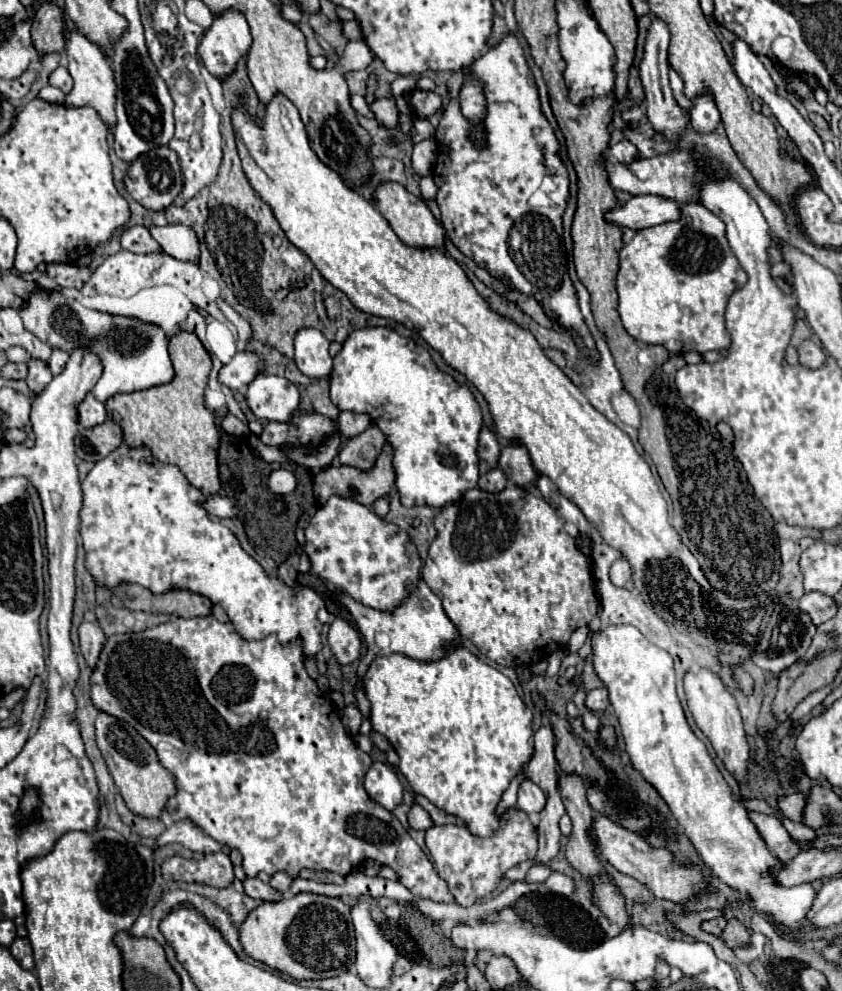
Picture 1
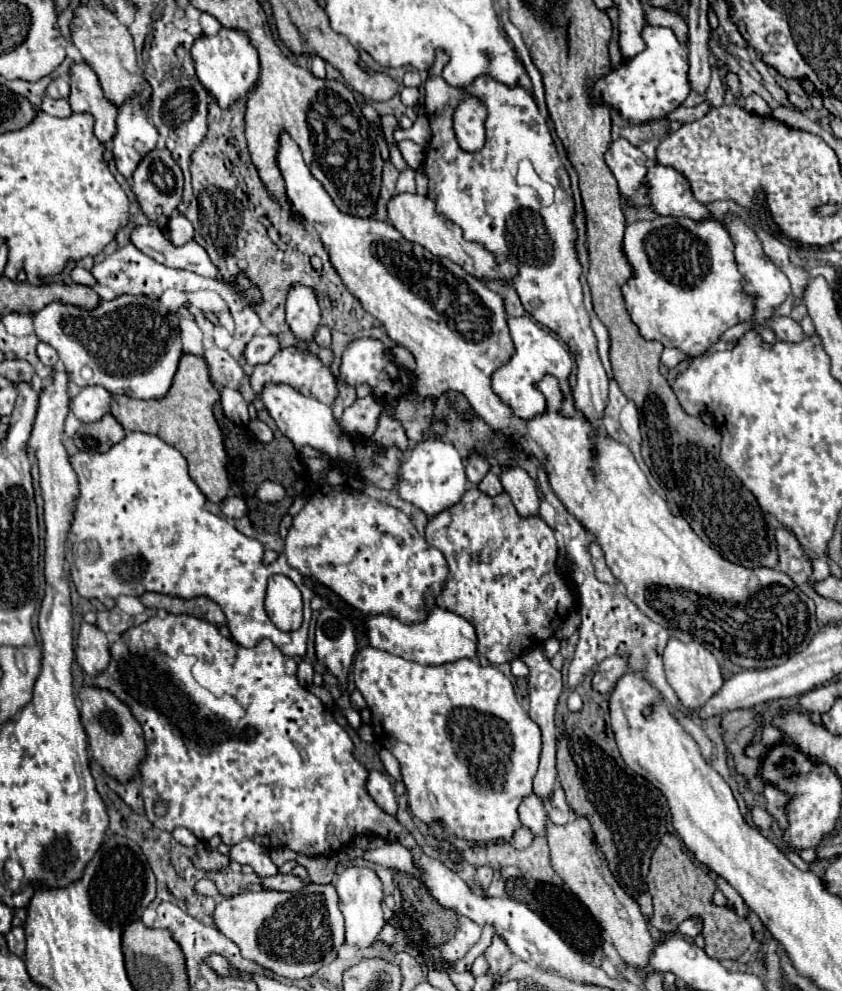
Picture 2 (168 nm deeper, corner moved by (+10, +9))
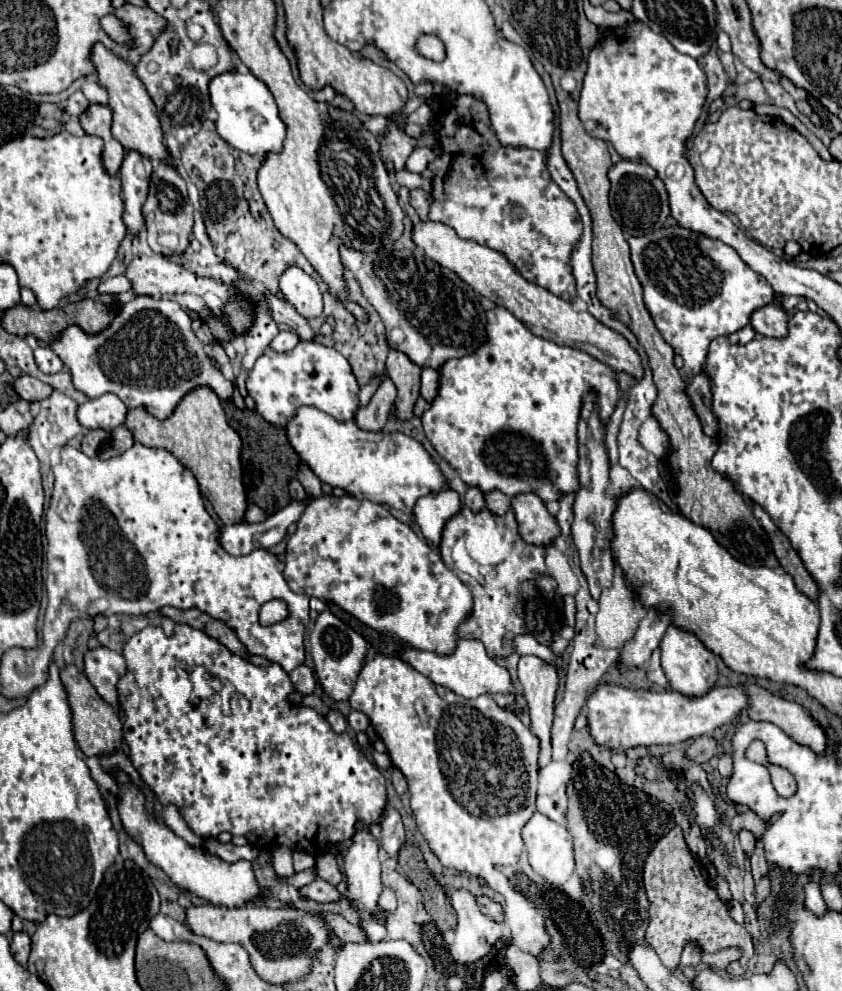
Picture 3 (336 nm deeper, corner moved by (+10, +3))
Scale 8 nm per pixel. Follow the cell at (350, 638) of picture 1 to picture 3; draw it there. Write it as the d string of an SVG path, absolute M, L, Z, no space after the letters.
M322 611L310 633L310 649L314 659L314 671L322 685L322 691L334 701L348 701L366 657L368 647L364 637L358 635L350 625L342 623L334 613Z

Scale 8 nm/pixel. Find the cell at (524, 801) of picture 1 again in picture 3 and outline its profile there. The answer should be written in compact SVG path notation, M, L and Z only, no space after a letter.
M534 813L522 829L522 839L528 849L528 859L530 859L532 869L538 875L542 875L548 883L562 887L574 875L574 869L576 869L574 847L572 847L572 835L566 831L566 827L554 823L552 819L548 819L542 813Z

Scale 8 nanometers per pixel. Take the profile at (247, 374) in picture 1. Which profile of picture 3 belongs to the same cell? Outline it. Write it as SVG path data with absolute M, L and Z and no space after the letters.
M280 331L276 335L276 339L270 343L270 349L274 349L274 351L290 351L290 349L294 349L298 345L298 341L300 341L300 337L294 331Z

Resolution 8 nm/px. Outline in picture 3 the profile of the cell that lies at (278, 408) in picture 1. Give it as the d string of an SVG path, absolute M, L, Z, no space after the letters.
M300 407L288 421L286 433L294 451L322 483L340 487L356 499L368 499L412 515L420 497L442 491L448 485L436 459L422 443L404 433L362 431L354 421L340 423L316 407Z

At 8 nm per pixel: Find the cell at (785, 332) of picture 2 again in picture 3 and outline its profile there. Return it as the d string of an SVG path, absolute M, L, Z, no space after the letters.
M770 303L750 315L750 325L766 337L784 337L788 333L788 315Z

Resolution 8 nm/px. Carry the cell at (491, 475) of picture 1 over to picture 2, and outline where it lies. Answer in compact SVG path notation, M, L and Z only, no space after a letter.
M492 471L484 475L484 479L480 481L478 489L480 489L482 493L488 493L488 495L496 495L496 493L502 493L502 491L504 491L504 489L502 489L502 483L500 483L500 479L498 479L498 475L494 475Z

